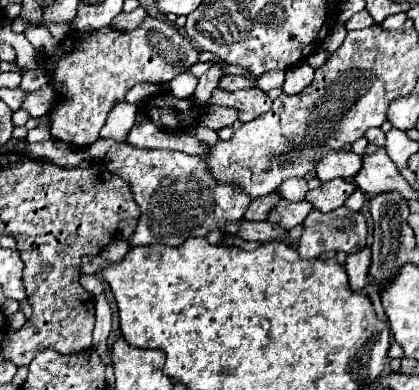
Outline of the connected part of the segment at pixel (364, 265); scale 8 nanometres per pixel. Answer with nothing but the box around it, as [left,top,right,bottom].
[345,248,369,292]

